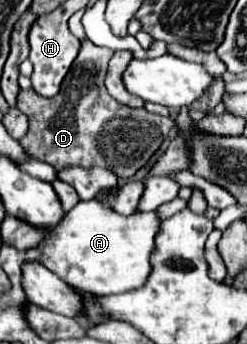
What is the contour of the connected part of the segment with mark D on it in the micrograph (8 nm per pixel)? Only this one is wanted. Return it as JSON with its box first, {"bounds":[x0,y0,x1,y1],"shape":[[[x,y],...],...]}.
{"bounds":[16,40,176,180],"shape":[[[84,40],[80,54],[56,96],[44,98],[34,90],[22,90],[18,94],[16,106],[30,120],[28,134],[20,140],[28,154],[52,164],[56,170],[70,166],[108,168],[120,180],[130,180],[152,158],[176,124],[174,120],[150,114],[144,108],[134,110],[118,104],[108,94],[104,76],[112,54],[112,50],[98,48],[90,40]]]}

